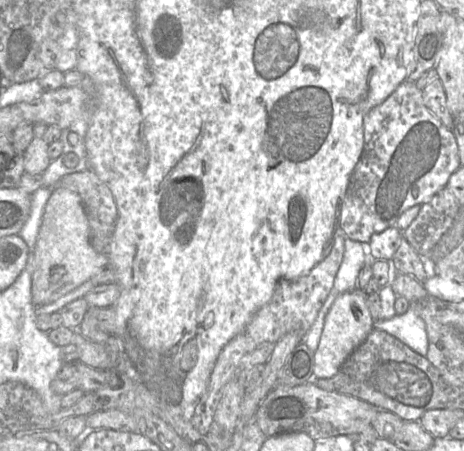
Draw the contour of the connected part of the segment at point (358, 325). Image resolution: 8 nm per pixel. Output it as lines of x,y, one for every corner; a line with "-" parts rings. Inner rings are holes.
360,289
344,292
333,302
328,311
320,337
318,348
314,352
314,376
316,378
331,378
339,371
348,356
364,342
374,328
367,305
366,294

